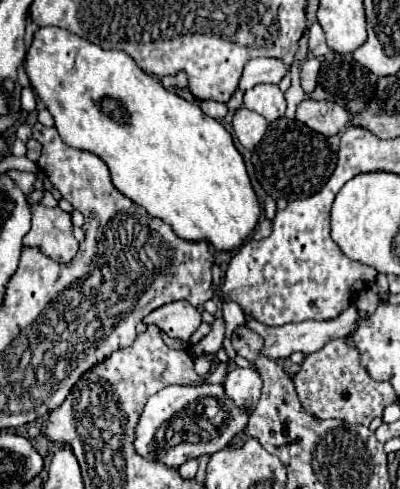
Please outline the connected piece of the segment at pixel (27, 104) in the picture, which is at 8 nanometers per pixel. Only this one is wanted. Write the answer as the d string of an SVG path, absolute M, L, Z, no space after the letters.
M23 88L23 94L21 94L21 108L23 112L33 112L35 110L35 92L31 88Z

